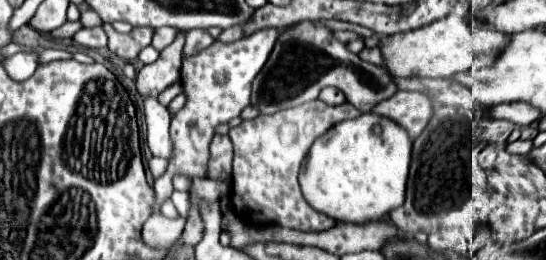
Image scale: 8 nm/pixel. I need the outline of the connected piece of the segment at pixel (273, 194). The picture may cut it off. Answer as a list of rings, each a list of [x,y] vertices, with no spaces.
[[[320,99],[282,109],[274,115],[258,115],[250,121],[242,121],[238,127],[230,129],[230,139],[234,145],[234,173],[232,173],[232,209],[246,225],[270,225],[278,223],[282,227],[298,231],[326,231],[336,225],[334,219],[314,211],[302,197],[298,185],[298,173],[302,159],[306,157],[310,145],[324,135],[330,127],[340,121],[354,119],[362,115],[354,105],[342,103],[330,107]]]

